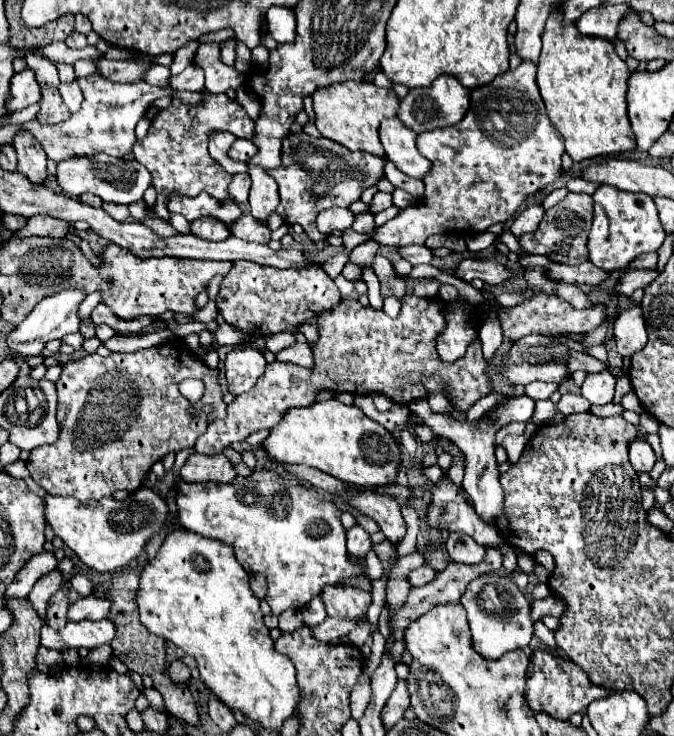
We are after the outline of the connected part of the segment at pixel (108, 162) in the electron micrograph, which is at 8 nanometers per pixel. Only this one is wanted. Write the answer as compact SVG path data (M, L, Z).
M96 154L92 158L72 158L72 160L64 160L58 164L58 184L64 192L68 194L96 194L100 196L104 202L112 202L112 204L132 204L138 198L142 198L142 194L146 192L146 188L150 186L150 172L140 166L140 162L136 160L124 160L124 158L112 158L106 154Z

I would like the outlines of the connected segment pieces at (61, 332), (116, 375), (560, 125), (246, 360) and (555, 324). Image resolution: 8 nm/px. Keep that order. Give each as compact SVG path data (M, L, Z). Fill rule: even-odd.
M64 290L56 296L44 298L40 304L36 304L36 308L24 318L24 322L6 338L8 348L20 356L40 356L46 342L56 340L56 338L64 338L66 334L78 332L80 326L80 318L78 318L78 306L84 300L84 292L82 290Z
M176 338L174 342L162 344L162 346L154 346L154 348L148 348L148 350L138 350L138 352L134 352L134 354L118 354L118 352L114 352L114 354L110 354L108 358L100 358L98 354L88 354L88 356L82 358L82 360L66 362L66 366L62 366L62 376L60 376L60 380L56 382L56 390L58 390L58 422L60 422L60 436L58 436L58 440L56 440L54 444L38 446L36 450L32 450L32 452L30 452L30 458L26 460L26 468L28 468L30 476L32 476L48 494L52 494L52 496L74 496L74 498L80 498L80 502L90 502L90 500L100 500L100 498L104 498L104 496L112 496L116 490L130 490L130 492L134 492L134 490L138 490L138 488L142 486L142 480L146 478L146 474L148 474L148 470L150 470L150 466L152 466L154 462L162 460L168 452L180 452L180 450L184 450L184 448L194 446L196 438L198 438L200 434L206 432L206 426L208 426L212 420L224 418L224 416L226 416L226 404L222 402L222 388L220 388L220 384L216 382L216 378L218 378L218 370L216 370L216 368L204 366L204 364L188 350L188 346L186 346L180 338ZM184 378L198 378L198 380L204 382L206 392L204 392L202 400L200 400L198 404L194 404L194 406L200 410L202 406L210 404L210 406L214 408L212 414L202 414L202 412L190 414L190 412L188 412L188 410L192 408L192 404L190 404L190 402L180 394L180 390L178 390L178 384L180 384Z
M554 10L542 34L538 62L538 88L546 112L566 142L566 154L574 160L622 154L636 148L626 114L626 82L630 70L614 52L612 40L582 36L574 24L562 26L562 12Z
M244 346L228 352L224 360L228 392L234 396L248 392L256 384L256 380L264 374L264 368L266 360L260 350Z
M544 292L534 294L532 300L520 304L520 306L514 306L514 308L500 306L496 310L496 314L498 314L500 326L502 326L502 334L510 342L518 342L520 338L524 338L528 334L546 334L546 336L588 334L594 328L598 328L606 318L606 312L604 312L604 308L600 304L596 304L594 308L588 308L588 310L576 310L566 300L562 300L562 298L554 296L554 294L544 294Z

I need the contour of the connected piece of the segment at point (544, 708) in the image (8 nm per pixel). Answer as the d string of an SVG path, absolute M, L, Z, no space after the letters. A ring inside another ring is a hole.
M534 650L530 656L530 666L526 672L526 690L524 698L534 714L546 712L558 720L568 720L576 712L584 712L592 700L606 698L610 692L592 684L584 670L570 660L554 656L546 650Z

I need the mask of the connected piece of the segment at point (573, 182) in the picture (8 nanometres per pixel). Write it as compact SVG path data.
M570 178L566 180L566 187L569 191L575 193L586 193L592 195L600 185L593 182L586 182L581 178Z

